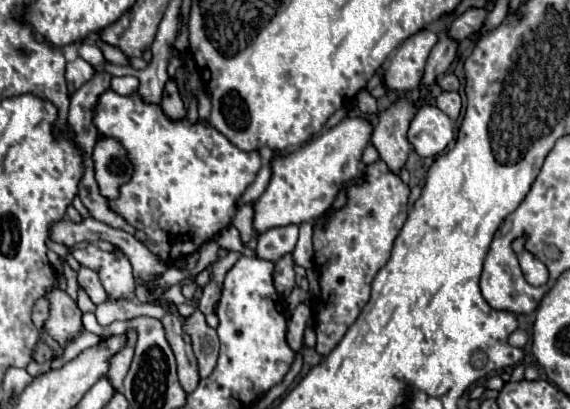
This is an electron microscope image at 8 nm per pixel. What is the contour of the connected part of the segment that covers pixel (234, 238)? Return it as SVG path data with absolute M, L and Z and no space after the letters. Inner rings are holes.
M229 225L227 228L222 230L216 241L220 248L226 249L228 251L240 252L242 255L246 256L255 255L254 250L248 248L245 249L240 238L239 231L233 225Z

